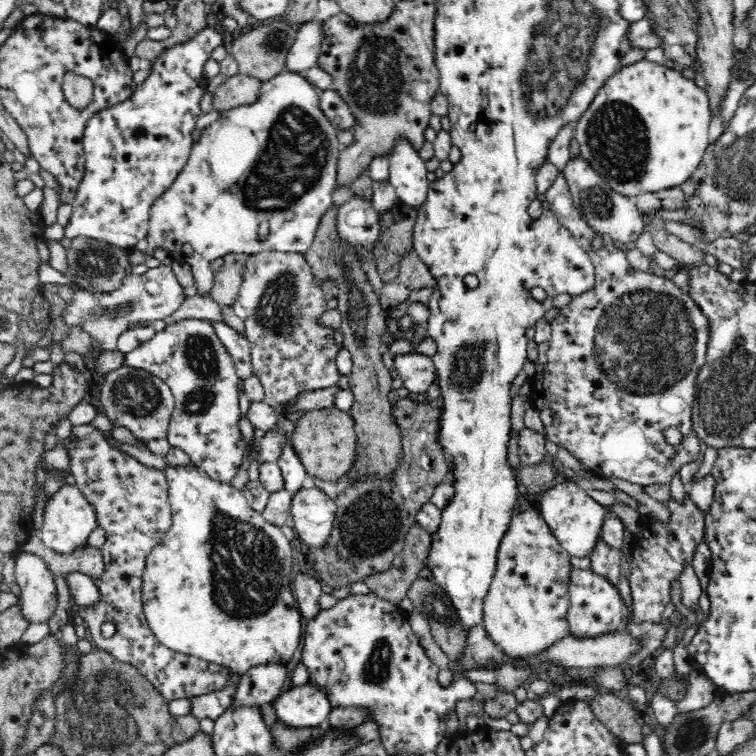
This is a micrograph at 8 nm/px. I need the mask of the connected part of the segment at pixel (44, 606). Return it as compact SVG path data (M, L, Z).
M21 551L14 560L8 573L14 586L22 617L28 624L47 623L56 612L58 592L55 575L46 566L42 558Z

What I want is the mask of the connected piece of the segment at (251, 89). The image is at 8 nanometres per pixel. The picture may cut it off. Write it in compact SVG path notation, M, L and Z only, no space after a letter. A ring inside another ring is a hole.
M240 72L228 77L212 94L212 110L218 113L256 102L262 83L260 78Z

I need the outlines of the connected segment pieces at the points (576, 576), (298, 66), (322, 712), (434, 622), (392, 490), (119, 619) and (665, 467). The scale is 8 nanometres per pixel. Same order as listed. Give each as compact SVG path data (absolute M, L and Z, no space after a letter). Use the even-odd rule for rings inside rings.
M571 570L569 590L570 606L567 614L570 634L578 638L591 638L610 634L622 627L625 602L617 586L590 570Z
M308 21L296 28L296 38L284 62L285 72L302 73L318 62L322 27L319 21Z
M308 681L304 685L292 685L273 702L273 707L276 710L277 717L289 727L312 728L312 726L326 724L332 708L330 702L328 692L324 692L323 688Z
M418 577L410 584L406 596L412 601L413 612L422 614L428 621L438 646L448 655L450 661L456 661L467 646L467 632L463 632L462 627L458 625L456 608L450 602L446 591L433 579Z
M408 397L398 399L393 404L392 414L396 424L402 428L403 459L395 470L395 475L391 479L364 479L355 485L348 485L336 496L337 511L329 541L321 549L310 548L307 556L307 561L314 567L314 572L320 574L318 578L326 582L330 588L342 588L352 582L362 581L366 576L394 569L392 560L401 555L405 536L410 527L416 524L416 515L420 507L430 500L434 489L440 483L452 484L452 463L440 443L442 401L443 398L440 398L439 403L427 401L420 404Z
M92 424L72 426L70 432L68 442L64 445L69 456L67 471L74 477L75 484L84 493L88 502L95 506L99 527L103 528L106 533L105 543L100 548L105 567L103 573L94 580L99 588L101 601L95 607L80 608L75 619L84 622L90 641L98 649L112 654L121 662L128 665L132 664L136 669L140 670L140 673L156 687L156 690L166 700L191 700L194 696L209 695L227 688L229 675L231 674L228 668L164 647L157 640L157 637L153 635L149 622L145 619L141 596L142 576L147 556L168 532L173 517L168 500L168 485L165 473L146 467L126 453L112 448L106 442L106 438L102 436L101 431ZM104 622L116 624L116 634L112 638L102 636L100 626Z
M559 174L545 195L546 201L550 203L548 211L550 210L556 219L558 219L558 223L566 228L574 236L574 239L580 242L580 247L591 257L591 261L596 269L596 276L594 289L588 290L588 292L580 294L580 296L572 297L569 304L565 308L560 309L554 320L549 322L551 328L550 340L537 345L538 360L534 363L536 374L532 378L529 402L540 412L540 418L543 420L546 432L548 433L548 439L569 450L570 454L576 457L582 464L586 464L587 468L595 475L602 477L614 476L620 480L626 480L626 482L642 485L643 487L650 486L651 484L667 484L669 486L671 480L679 474L680 468L684 464L689 462L700 463L702 461L704 447L693 429L693 420L691 418L695 402L696 376L700 366L706 360L706 348L709 340L708 317L704 316L704 313L694 303L688 292L684 292L672 283L672 279L658 277L657 275L648 274L648 271L634 269L630 262L626 261L626 250L624 248L615 248L608 240L600 248L594 248L592 241L595 240L599 233L589 226L578 209L574 207L574 202L563 174ZM670 426L676 426L682 433L682 442L676 446L668 444L666 436L664 436L664 430L670 428Z

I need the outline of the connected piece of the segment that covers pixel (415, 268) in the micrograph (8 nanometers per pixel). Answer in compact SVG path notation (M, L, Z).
M410 250L400 261L399 273L395 282L405 284L410 291L434 286L434 279L432 273L428 271L428 265L420 260L414 250Z

